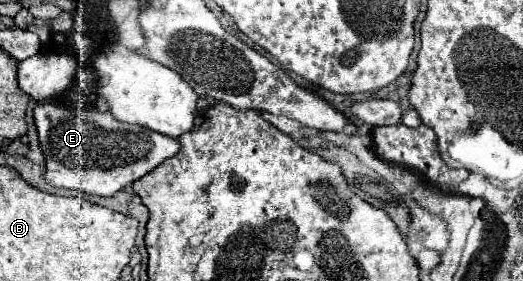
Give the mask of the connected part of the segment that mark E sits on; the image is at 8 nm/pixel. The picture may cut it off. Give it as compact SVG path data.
M51 99L39 101L35 107L33 117L39 145L45 155L43 175L53 187L111 197L179 151L177 139L167 139L165 135L155 135L143 127L119 123L111 119L109 113L99 113L93 105L86 105L83 110L71 111Z

